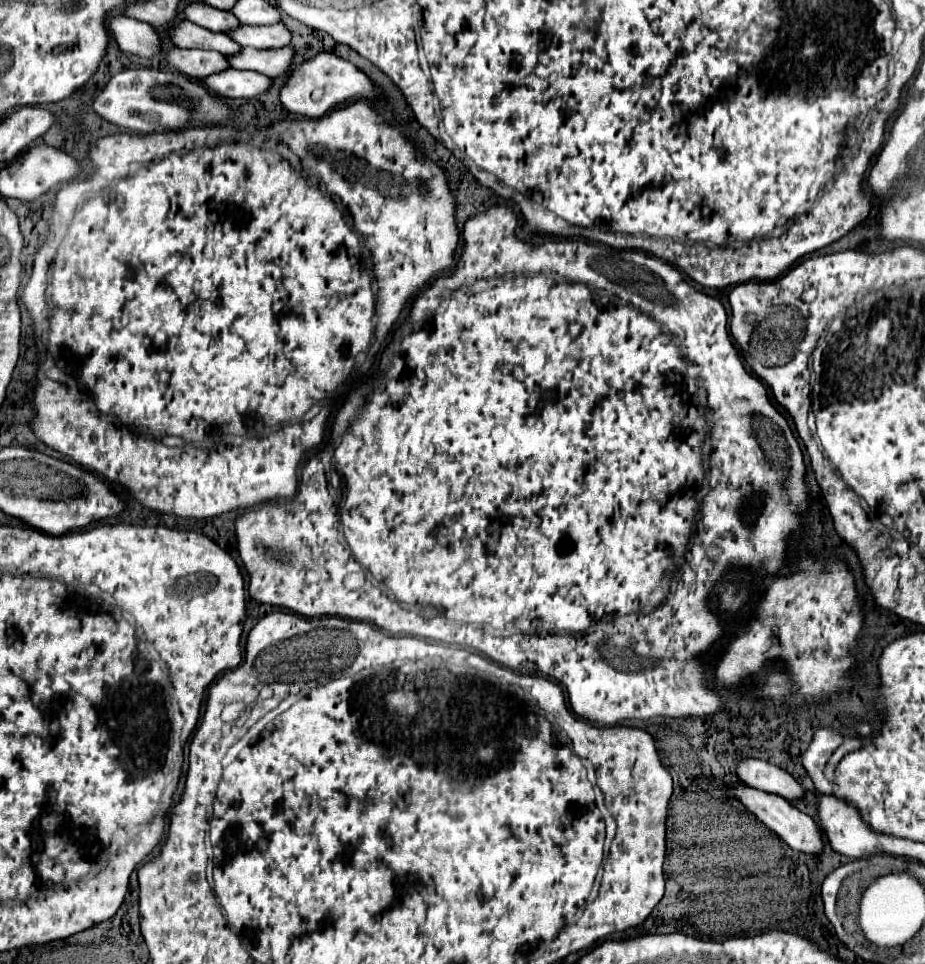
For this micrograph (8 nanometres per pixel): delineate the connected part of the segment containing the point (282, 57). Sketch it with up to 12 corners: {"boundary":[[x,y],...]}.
{"boundary":[[241,48],[227,58],[231,68],[283,76],[293,48]]}

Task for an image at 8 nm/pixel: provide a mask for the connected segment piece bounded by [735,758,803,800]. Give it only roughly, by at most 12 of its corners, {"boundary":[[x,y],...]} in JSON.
{"boundary":[[739,760],[741,782],[779,794],[803,796],[801,784],[783,768],[757,760]]}

